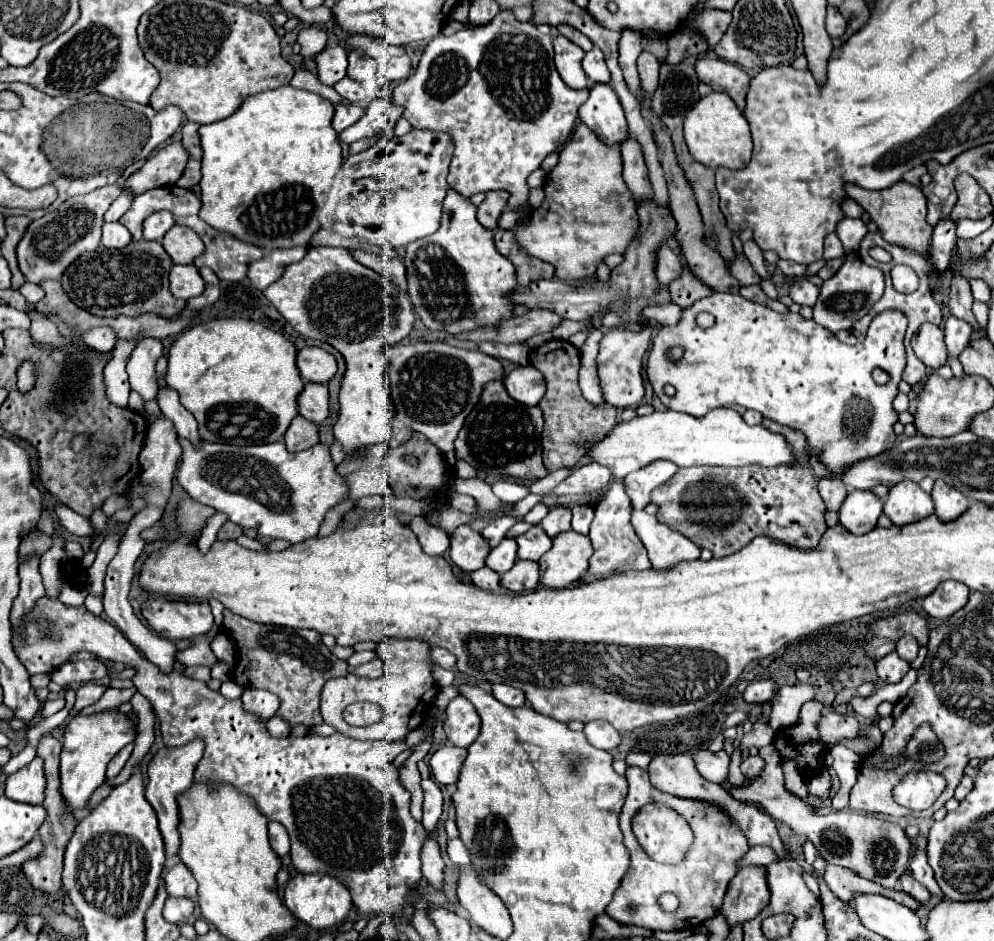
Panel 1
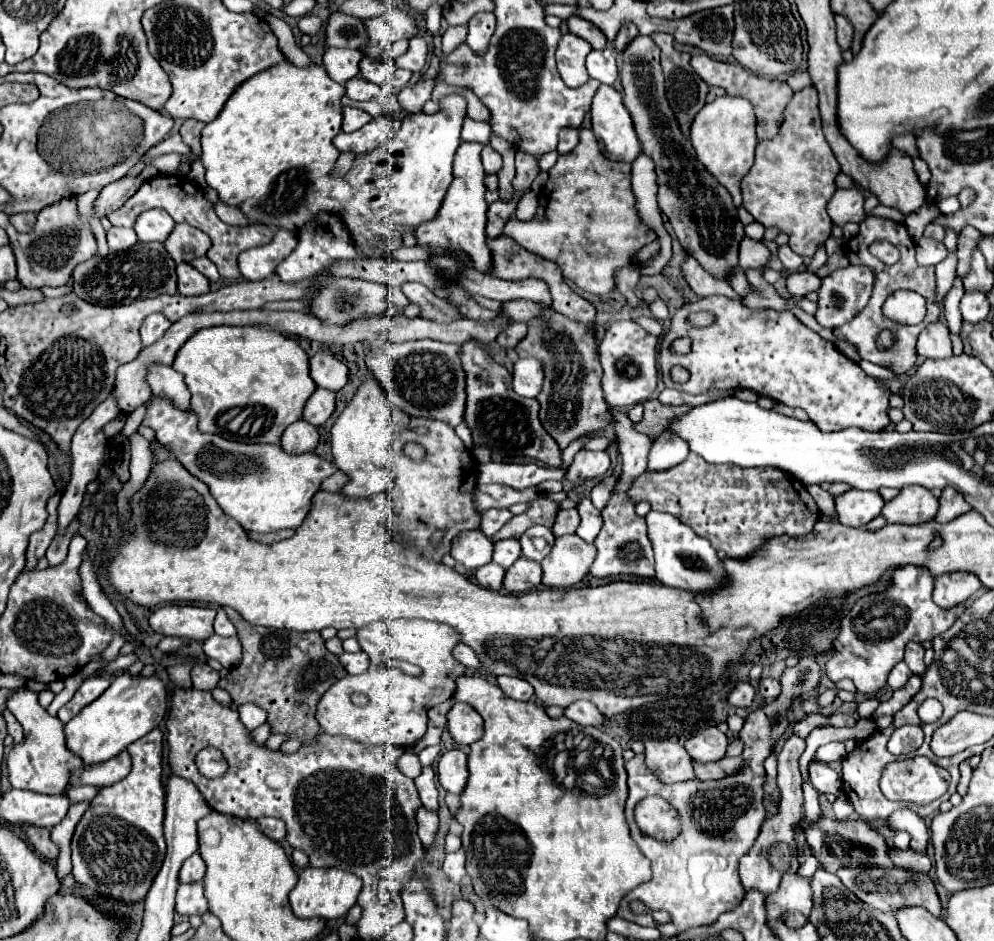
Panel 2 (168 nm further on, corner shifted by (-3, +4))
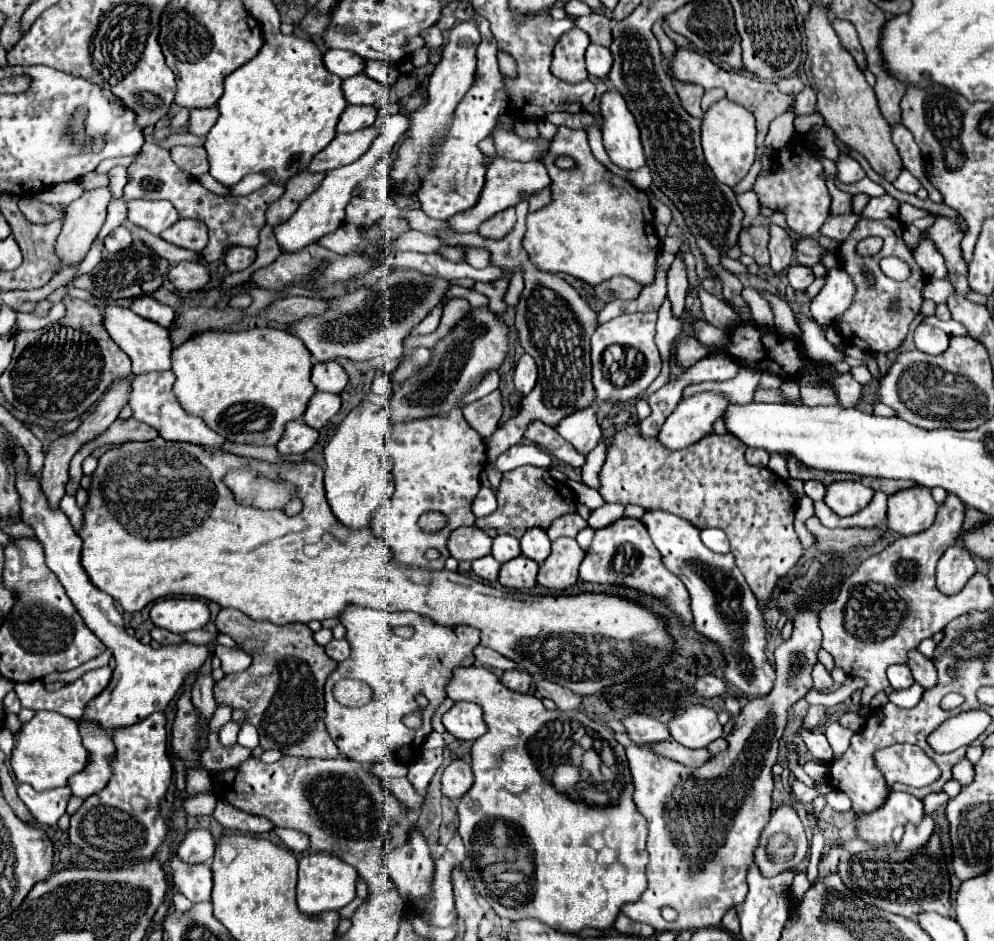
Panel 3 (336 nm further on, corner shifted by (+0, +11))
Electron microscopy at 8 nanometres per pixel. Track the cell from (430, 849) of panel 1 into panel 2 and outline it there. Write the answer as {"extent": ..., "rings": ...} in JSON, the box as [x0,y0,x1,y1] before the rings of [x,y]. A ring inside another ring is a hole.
{"extent":[416,806,438,848],"rings":[[[420,806],[416,810],[416,822],[418,822],[418,836],[422,844],[430,848],[434,844],[434,834],[438,830],[438,814],[434,810],[424,810],[424,806]]]}

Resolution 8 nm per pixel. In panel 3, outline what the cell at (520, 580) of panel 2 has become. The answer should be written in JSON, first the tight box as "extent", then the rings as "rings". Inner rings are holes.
{"extent":[499,555,539,589],"rings":[[[519,555],[517,559],[511,559],[501,565],[499,571],[499,583],[513,589],[529,589],[535,585],[539,565],[533,559],[527,559]]]}

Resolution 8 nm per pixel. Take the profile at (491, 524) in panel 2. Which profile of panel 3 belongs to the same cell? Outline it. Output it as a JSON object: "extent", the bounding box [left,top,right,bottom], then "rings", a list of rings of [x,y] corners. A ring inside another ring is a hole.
{"extent":[473,487,497,517],"rings":[[[481,487],[477,493],[477,499],[473,501],[473,515],[475,517],[487,517],[497,509],[497,499],[491,487]]]}

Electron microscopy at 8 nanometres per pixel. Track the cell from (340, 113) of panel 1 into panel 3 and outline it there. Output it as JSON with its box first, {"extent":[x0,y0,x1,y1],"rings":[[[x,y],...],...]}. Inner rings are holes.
{"extent":[337,105,377,133],"rings":[[[347,105],[337,123],[339,133],[351,133],[363,127],[373,125],[377,119],[375,105]]]}

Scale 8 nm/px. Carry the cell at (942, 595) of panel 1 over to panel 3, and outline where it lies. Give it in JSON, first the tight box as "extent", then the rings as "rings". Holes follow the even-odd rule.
{"extent":[937,545,977,595],"rings":[[[953,545],[937,563],[937,589],[943,595],[959,593],[967,581],[977,573],[977,565],[969,551]]]}

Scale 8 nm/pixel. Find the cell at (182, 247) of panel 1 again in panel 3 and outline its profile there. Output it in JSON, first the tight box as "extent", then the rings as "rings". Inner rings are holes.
{"extent":[161,219,207,251],"rings":[[[179,219],[175,225],[161,233],[161,239],[177,247],[203,251],[203,247],[207,245],[207,227],[197,219]]]}

